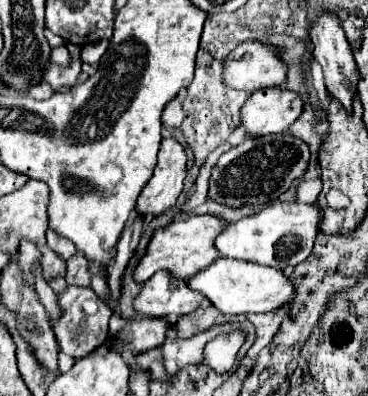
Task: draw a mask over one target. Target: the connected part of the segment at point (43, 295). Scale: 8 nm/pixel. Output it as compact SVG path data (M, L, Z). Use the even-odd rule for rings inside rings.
M36 267L36 293L38 293L42 305L46 307L46 313L50 315L50 321L56 323L62 317L62 307L58 305L56 293L42 281L42 269L40 267Z

